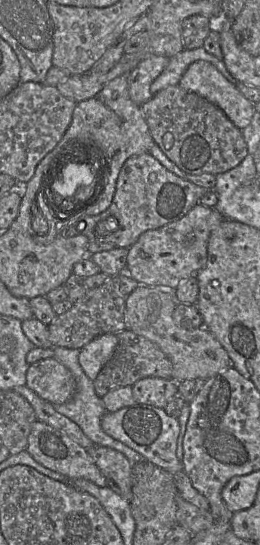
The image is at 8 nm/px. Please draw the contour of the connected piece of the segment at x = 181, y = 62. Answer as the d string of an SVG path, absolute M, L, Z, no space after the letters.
M200 47L184 49L170 58L164 71L151 84L151 94L155 95L166 87L178 85L189 65L197 60L204 60L213 64L232 84L237 86L241 83L229 72L223 60L208 53L204 47Z

